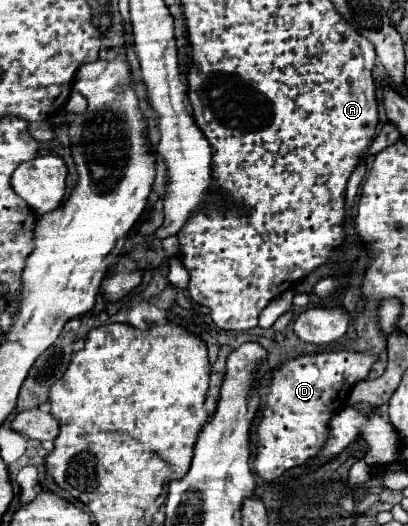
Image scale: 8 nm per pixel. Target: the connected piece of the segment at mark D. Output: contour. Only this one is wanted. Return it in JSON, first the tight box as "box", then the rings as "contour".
{"box":[255,349,380,479],"contour":[[[350,349],[329,353],[317,353],[303,355],[291,361],[283,361],[277,371],[273,371],[271,387],[267,393],[265,411],[261,417],[261,423],[257,425],[257,455],[255,455],[255,473],[263,479],[277,479],[287,469],[303,465],[307,459],[315,457],[317,451],[323,447],[327,439],[327,423],[333,413],[341,411],[347,405],[349,391],[355,383],[367,379],[374,362],[380,360],[380,356],[371,356],[365,352],[356,352]]]}

